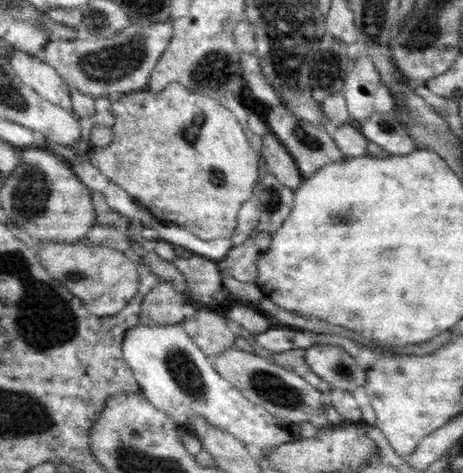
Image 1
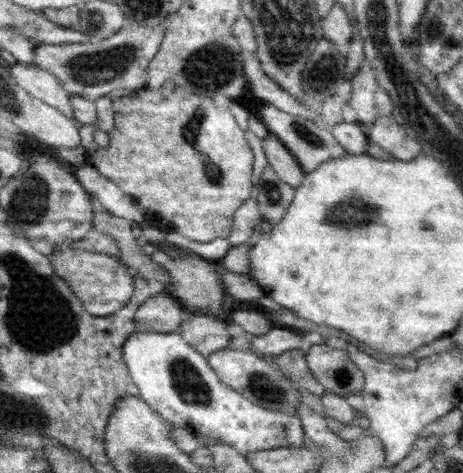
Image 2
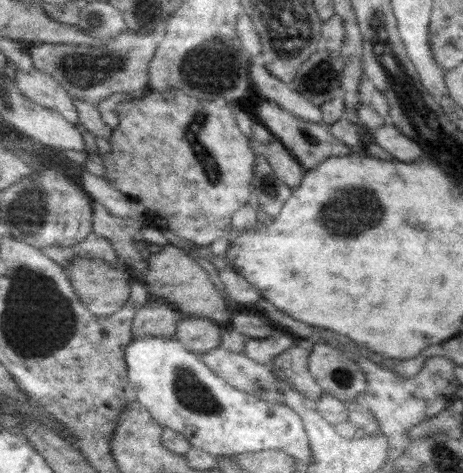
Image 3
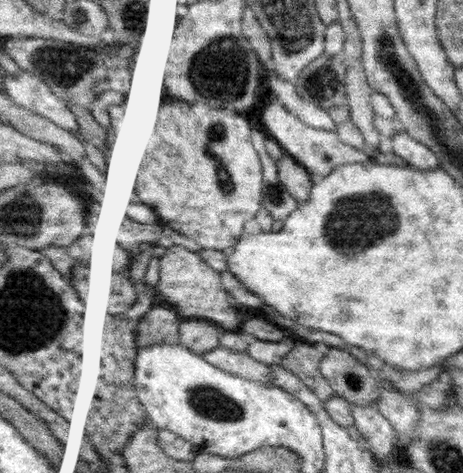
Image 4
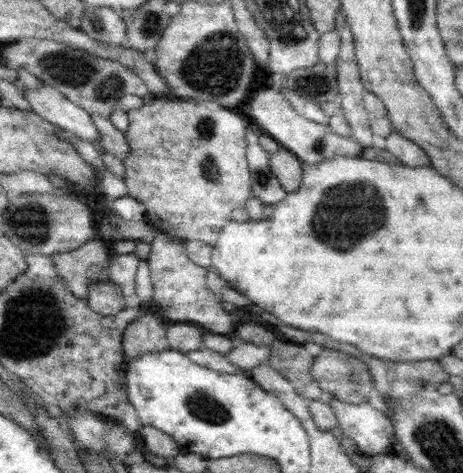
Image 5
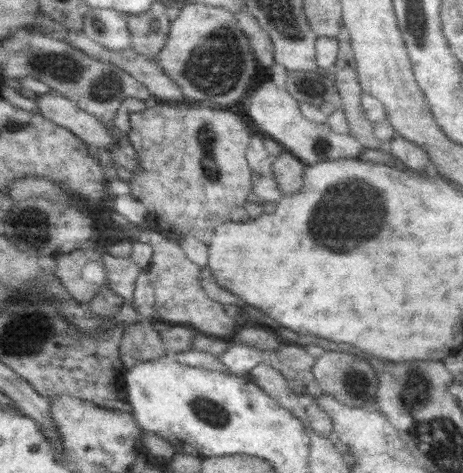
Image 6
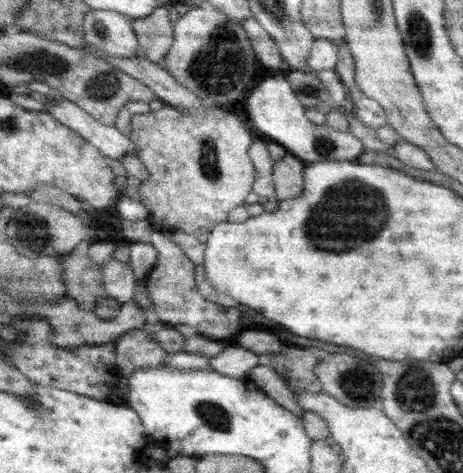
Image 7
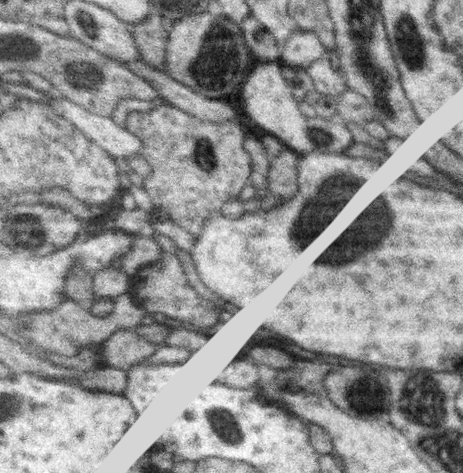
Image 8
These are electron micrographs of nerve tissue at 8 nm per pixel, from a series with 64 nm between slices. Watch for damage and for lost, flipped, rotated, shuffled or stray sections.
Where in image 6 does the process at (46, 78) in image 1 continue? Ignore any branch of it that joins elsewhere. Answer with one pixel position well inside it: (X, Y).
(55, 107)

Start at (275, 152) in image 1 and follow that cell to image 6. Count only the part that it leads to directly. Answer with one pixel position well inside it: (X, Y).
(289, 170)

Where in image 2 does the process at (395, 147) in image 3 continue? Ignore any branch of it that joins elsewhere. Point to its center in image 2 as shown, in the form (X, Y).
(387, 134)

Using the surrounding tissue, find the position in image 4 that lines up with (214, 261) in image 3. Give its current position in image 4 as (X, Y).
(223, 265)

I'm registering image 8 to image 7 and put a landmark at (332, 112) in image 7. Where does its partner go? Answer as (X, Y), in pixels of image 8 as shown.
(321, 102)

